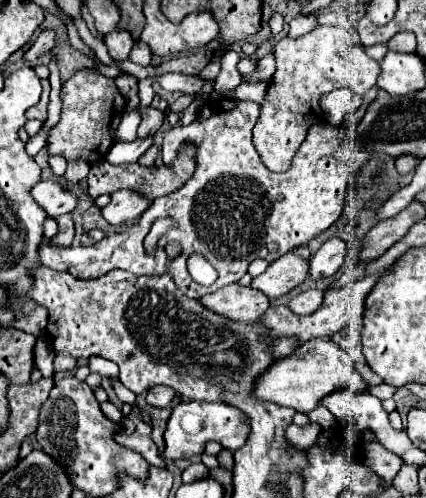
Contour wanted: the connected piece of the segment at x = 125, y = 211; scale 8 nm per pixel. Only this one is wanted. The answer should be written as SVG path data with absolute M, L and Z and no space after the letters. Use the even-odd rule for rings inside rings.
M120 190L120 192L114 192L110 204L102 208L102 216L112 226L120 226L120 224L136 220L148 206L150 202L144 200L144 196L132 194L128 190Z

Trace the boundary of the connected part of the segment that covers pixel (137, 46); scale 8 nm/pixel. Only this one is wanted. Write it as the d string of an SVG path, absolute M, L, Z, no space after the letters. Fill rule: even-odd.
M141 40L135 41L131 52L129 54L129 58L138 63L138 65L147 67L150 65L152 52L149 46Z

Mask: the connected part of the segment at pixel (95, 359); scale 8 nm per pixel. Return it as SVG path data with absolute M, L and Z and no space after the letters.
M92 356L92 358L88 358L88 368L90 368L90 372L96 372L96 374L106 376L106 378L118 376L116 362L106 360L106 358L102 358L102 356Z

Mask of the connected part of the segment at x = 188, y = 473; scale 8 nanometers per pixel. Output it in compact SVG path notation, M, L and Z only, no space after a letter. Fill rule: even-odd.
M198 462L198 464L190 464L184 472L182 472L182 482L196 482L196 480L204 480L208 476L208 468Z

